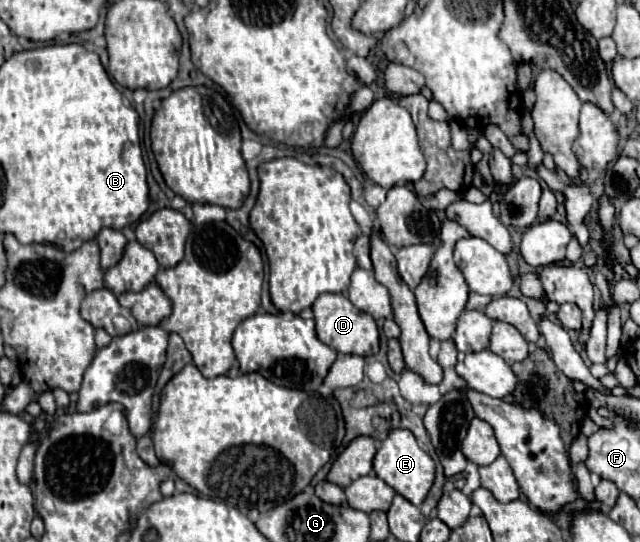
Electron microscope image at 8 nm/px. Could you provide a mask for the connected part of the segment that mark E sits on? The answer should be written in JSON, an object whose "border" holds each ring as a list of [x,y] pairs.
{"border":[[[393,429],[385,441],[381,441],[381,447],[375,453],[373,459],[373,471],[379,479],[383,479],[389,487],[393,487],[399,495],[403,495],[407,501],[411,501],[413,505],[421,505],[423,499],[427,497],[433,481],[435,481],[435,463],[429,457],[429,453],[425,453],[411,431],[407,429]]]}

